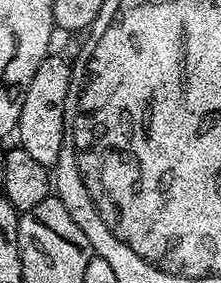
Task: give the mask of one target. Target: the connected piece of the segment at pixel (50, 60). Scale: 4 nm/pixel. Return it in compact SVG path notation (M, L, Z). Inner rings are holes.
M47 54L40 66L36 66L36 74L32 74L32 82L28 82L28 90L20 106L16 129L17 143L48 170L53 169L60 158L60 146L68 139L64 122L64 102L68 98L70 65L71 61L61 54Z

